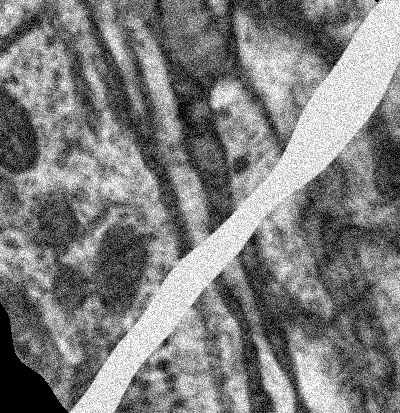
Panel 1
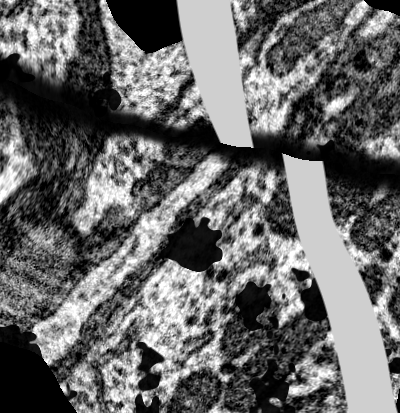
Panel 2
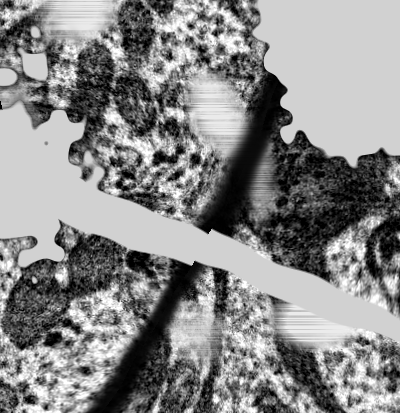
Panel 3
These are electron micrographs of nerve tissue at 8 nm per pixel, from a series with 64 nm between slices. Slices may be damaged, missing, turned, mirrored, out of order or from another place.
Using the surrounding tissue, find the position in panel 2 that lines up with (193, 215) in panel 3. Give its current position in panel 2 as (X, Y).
(251, 183)

